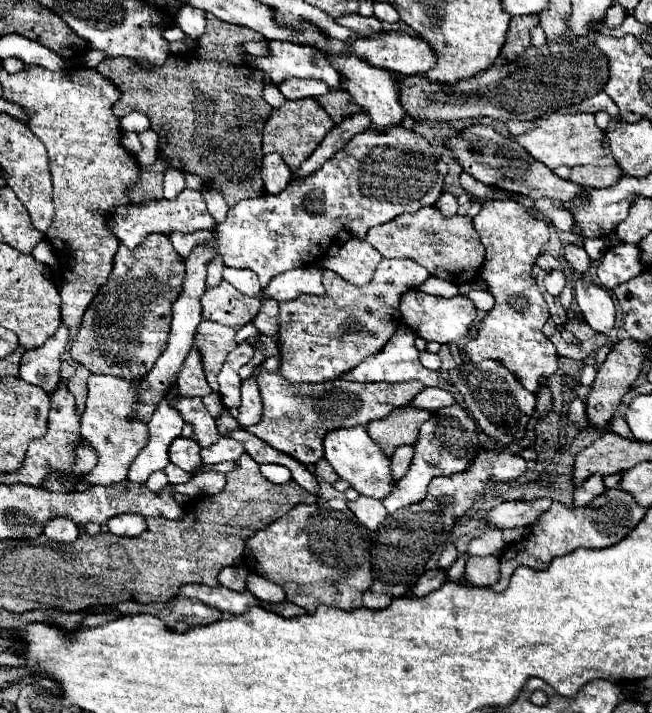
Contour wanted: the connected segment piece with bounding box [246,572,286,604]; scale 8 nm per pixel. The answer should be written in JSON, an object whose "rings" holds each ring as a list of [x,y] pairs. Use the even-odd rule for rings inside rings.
{"rings":[[[250,572],[248,578],[246,578],[246,590],[252,592],[258,600],[264,600],[264,602],[284,602],[286,596],[284,596],[284,590],[280,586],[276,586],[274,582]]]}

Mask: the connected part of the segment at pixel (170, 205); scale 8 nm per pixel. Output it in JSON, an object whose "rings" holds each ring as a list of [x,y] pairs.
{"rings":[[[182,190],[174,200],[150,200],[142,204],[126,204],[126,206],[116,206],[108,218],[108,228],[112,234],[118,238],[120,244],[126,248],[134,250],[138,244],[146,240],[148,234],[164,234],[170,236],[172,232],[180,234],[192,234],[196,230],[210,230],[216,226],[216,220],[208,214],[206,202],[198,190]]]}

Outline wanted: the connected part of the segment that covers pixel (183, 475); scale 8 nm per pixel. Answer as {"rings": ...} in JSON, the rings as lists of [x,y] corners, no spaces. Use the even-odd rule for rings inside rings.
{"rings":[[[168,464],[168,466],[164,468],[164,472],[168,474],[168,482],[170,482],[170,484],[184,484],[184,482],[188,482],[188,480],[192,478],[190,472],[184,472],[182,468],[178,468],[178,466],[174,466],[174,464]]]}

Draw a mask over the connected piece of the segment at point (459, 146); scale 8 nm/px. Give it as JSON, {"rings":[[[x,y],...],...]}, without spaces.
{"rings":[[[482,124],[470,126],[462,130],[456,138],[448,138],[446,146],[458,158],[460,166],[476,180],[506,190],[510,194],[520,194],[532,200],[540,200],[540,198],[558,200],[562,202],[562,208],[570,206],[570,202],[574,202],[574,198],[582,194],[582,186],[558,178],[550,168],[542,166],[542,162],[530,158],[530,154],[526,154],[526,150],[522,150],[522,146],[518,146],[516,140],[496,134],[490,126],[482,126]]]}

